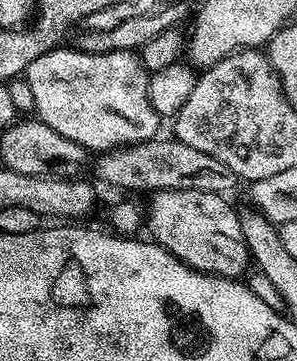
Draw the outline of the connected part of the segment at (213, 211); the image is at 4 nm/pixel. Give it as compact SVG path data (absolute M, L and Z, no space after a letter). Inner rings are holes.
M176 189L175 191L159 191L153 196L154 201L148 205L148 227L153 242L168 253L172 253L181 263L187 263L194 271L202 271L205 275L219 275L222 279L241 280L246 266L252 260L248 253L248 245L244 241L244 233L240 233L239 212L229 203L226 195L216 193L200 193L200 189Z

